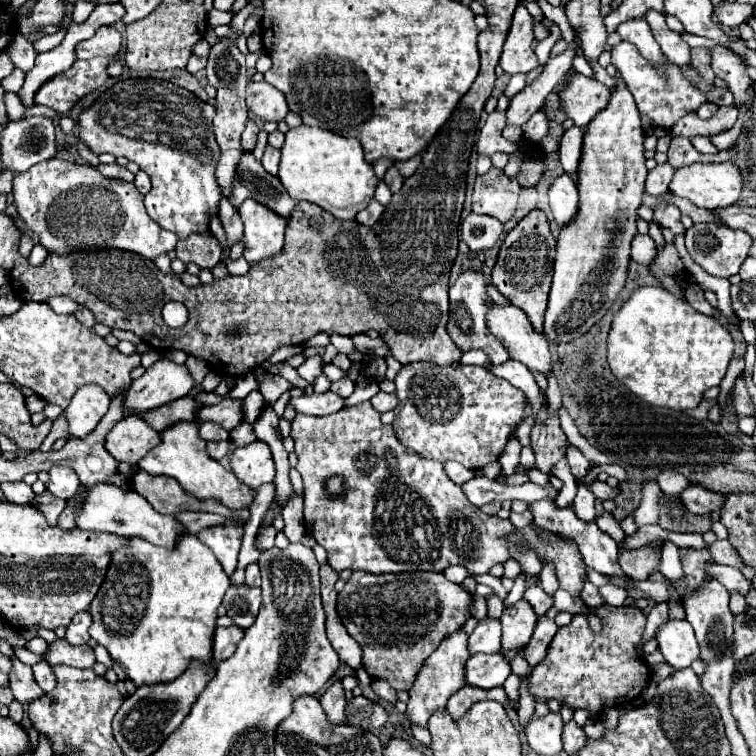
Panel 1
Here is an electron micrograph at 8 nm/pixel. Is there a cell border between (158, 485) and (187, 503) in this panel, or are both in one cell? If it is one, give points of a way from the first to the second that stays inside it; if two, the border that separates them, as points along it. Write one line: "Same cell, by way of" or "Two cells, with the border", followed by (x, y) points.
Same cell, by way of (179, 500)

